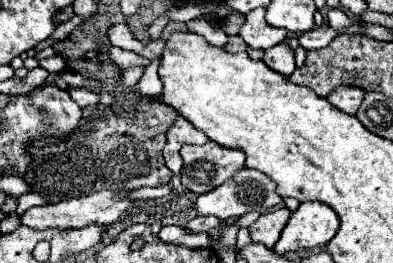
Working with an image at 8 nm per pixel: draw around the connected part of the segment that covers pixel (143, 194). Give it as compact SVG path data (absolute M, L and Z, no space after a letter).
M162 185L162 187L142 187L142 189L134 191L134 193L130 193L130 197L136 199L136 201L150 201L150 199L160 199L160 197L168 195L170 191L172 191L170 185Z

